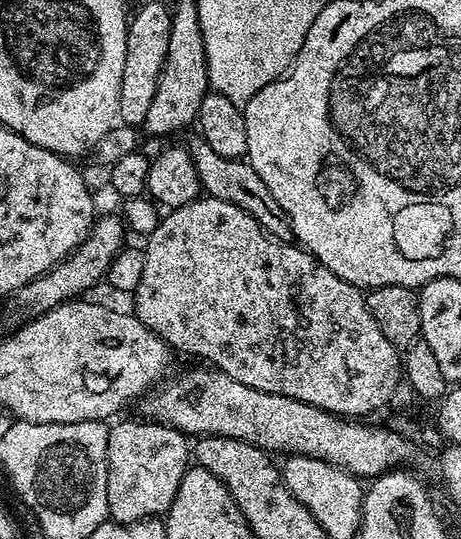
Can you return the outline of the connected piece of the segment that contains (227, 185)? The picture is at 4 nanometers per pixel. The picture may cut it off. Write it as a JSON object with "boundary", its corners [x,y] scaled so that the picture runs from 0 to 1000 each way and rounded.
{"boundary":[[[423,254],[408,265],[408,278],[416,299],[425,306],[425,321],[436,353],[458,369],[495,373],[495,380],[512,380],[538,395],[568,421],[570,429],[590,443],[629,447],[638,443],[638,427],[629,421],[629,406],[607,388],[607,373],[581,358],[581,343],[564,336],[564,321],[547,314],[547,306],[531,293],[505,295],[503,291],[477,291],[436,254]]]}

